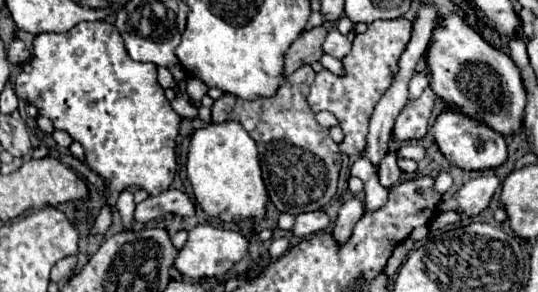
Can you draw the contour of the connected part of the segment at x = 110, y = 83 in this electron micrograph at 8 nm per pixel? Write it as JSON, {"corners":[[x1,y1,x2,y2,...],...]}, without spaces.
{"corners":[[94,21,80,23,66,33,42,33,34,39,34,55,16,77,16,93,28,103,34,103,40,115,52,119,56,129,64,129,84,147,86,163,94,173,110,185,108,199,116,199,126,187,142,187,150,195,166,191,174,179,176,169,176,135,180,115,176,115,164,97,164,89,156,79,154,63,136,63,128,57,116,27]]}

